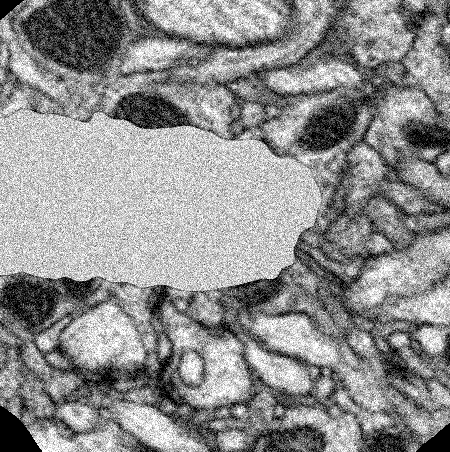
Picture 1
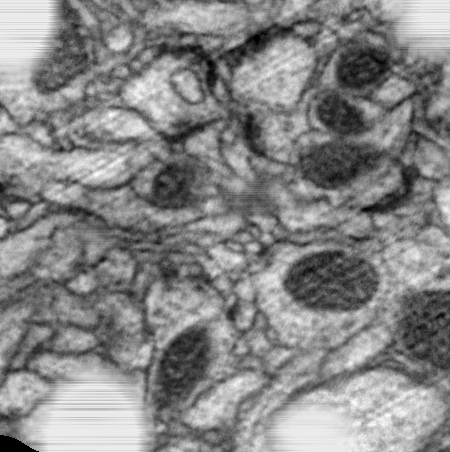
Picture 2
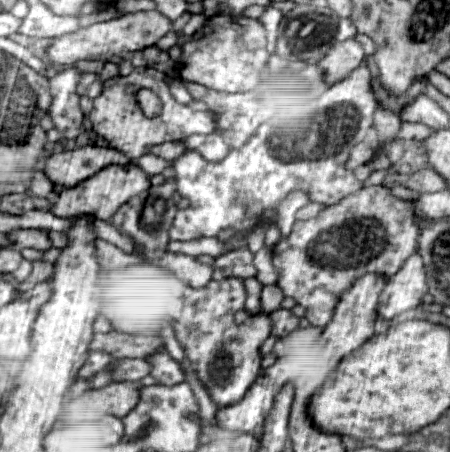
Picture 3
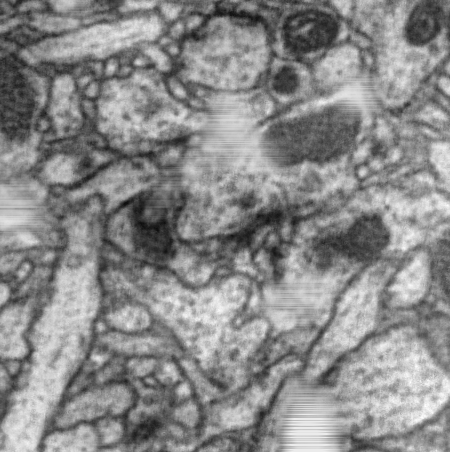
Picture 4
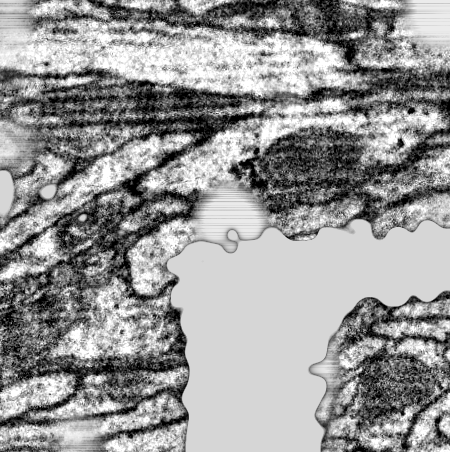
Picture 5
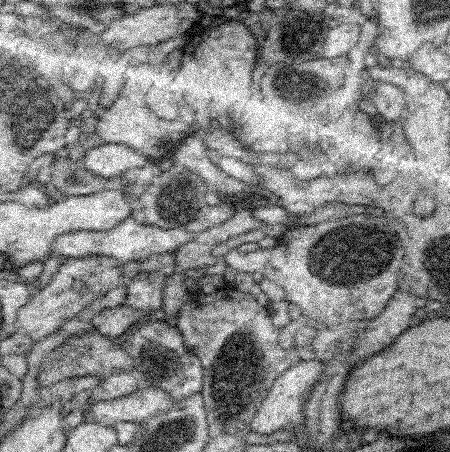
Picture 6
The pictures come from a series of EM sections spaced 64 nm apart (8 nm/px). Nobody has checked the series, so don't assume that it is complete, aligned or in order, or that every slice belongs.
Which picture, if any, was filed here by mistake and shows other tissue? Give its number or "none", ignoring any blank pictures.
5

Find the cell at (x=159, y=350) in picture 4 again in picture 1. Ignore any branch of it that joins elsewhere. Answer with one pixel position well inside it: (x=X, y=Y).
(x=388, y=218)

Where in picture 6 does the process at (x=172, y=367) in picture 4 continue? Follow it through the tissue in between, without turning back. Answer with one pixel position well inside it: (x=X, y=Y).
(x=161, y=354)

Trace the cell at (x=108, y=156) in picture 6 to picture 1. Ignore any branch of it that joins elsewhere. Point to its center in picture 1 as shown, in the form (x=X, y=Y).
(x=286, y=373)

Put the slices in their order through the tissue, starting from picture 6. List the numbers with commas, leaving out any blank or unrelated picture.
6, 2, 1, 3, 4

